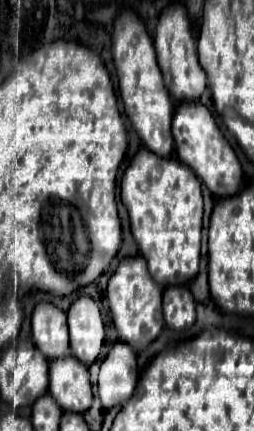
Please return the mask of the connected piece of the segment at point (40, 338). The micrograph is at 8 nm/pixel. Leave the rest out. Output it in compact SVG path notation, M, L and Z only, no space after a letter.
M36 305L32 313L32 341L46 355L46 359L58 359L70 353L66 313L56 305Z

